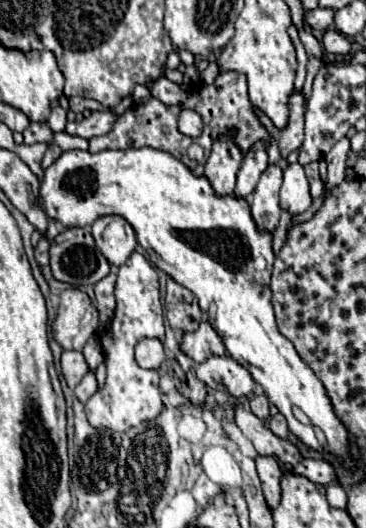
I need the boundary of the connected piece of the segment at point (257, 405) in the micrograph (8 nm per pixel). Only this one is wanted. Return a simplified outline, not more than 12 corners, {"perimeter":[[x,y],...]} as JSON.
{"perimeter":[[263,393],[249,397],[249,407],[259,419],[269,417],[269,401]]}

